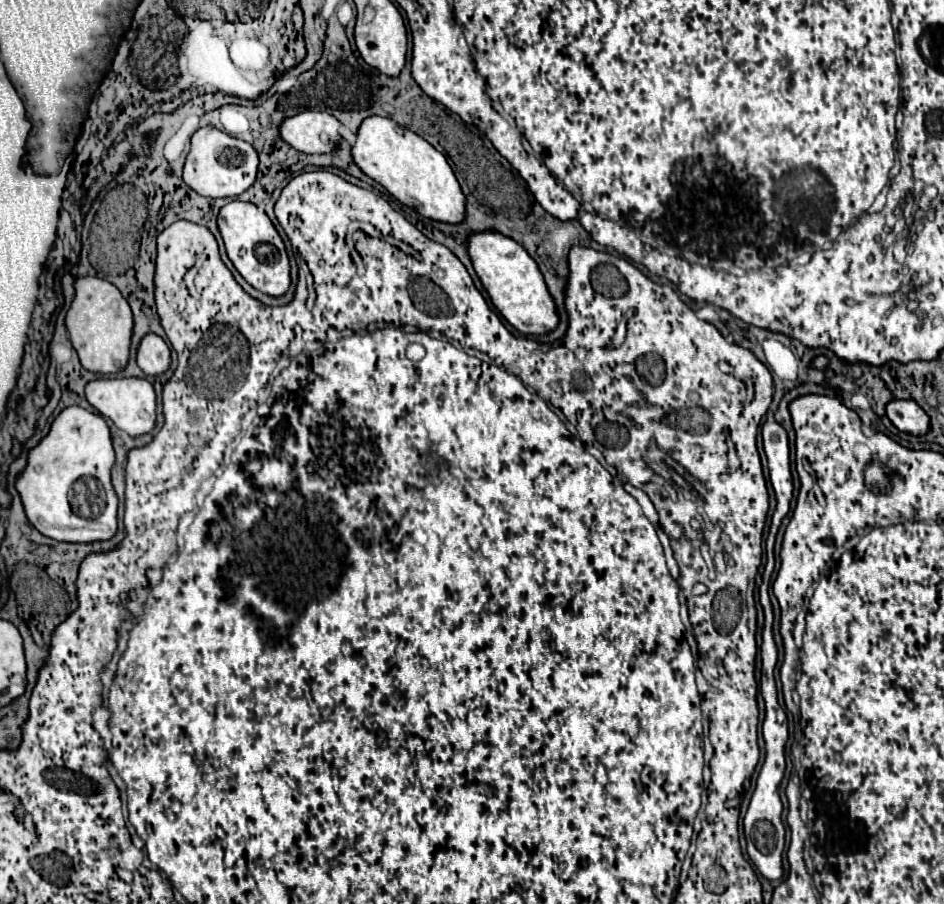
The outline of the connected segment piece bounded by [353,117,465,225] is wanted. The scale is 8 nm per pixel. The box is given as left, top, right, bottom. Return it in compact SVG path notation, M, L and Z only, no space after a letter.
M367 117L353 145L353 159L359 169L381 183L403 205L413 207L419 215L443 223L461 223L465 219L465 195L443 153L417 133L397 125L389 117Z

